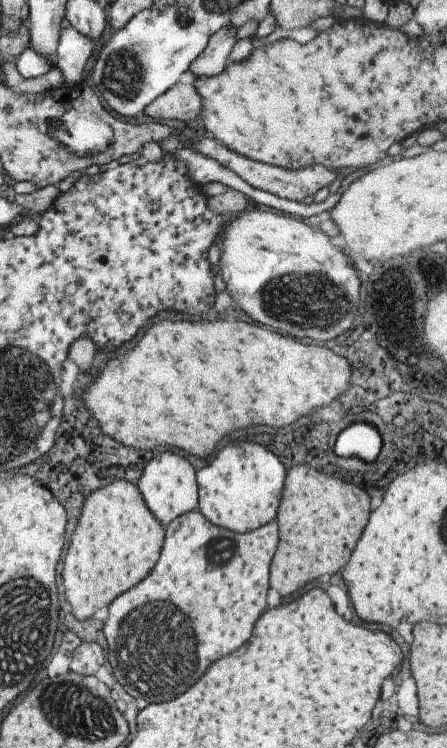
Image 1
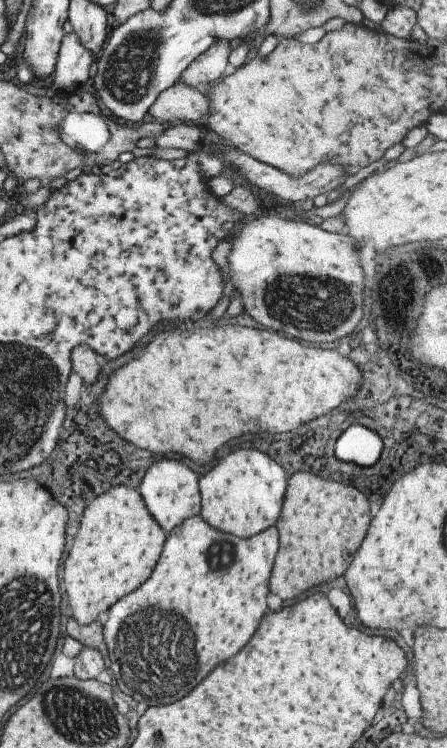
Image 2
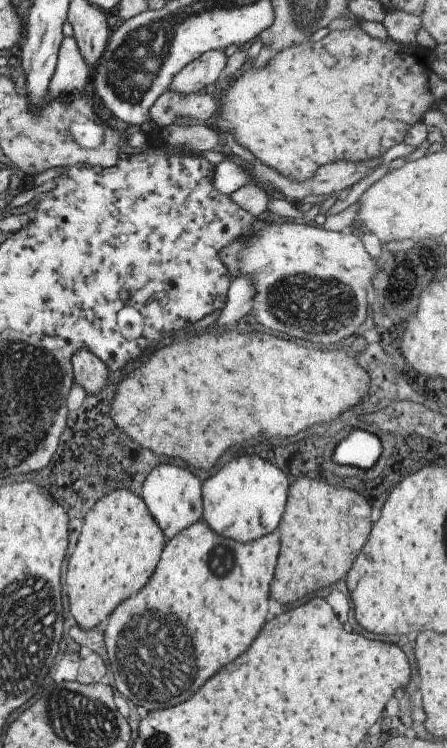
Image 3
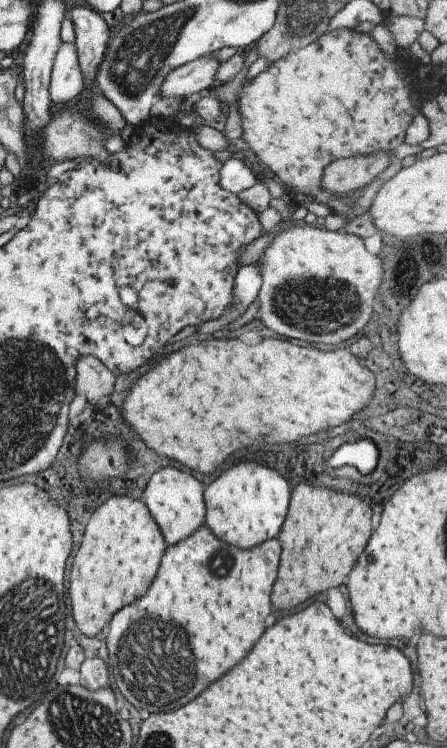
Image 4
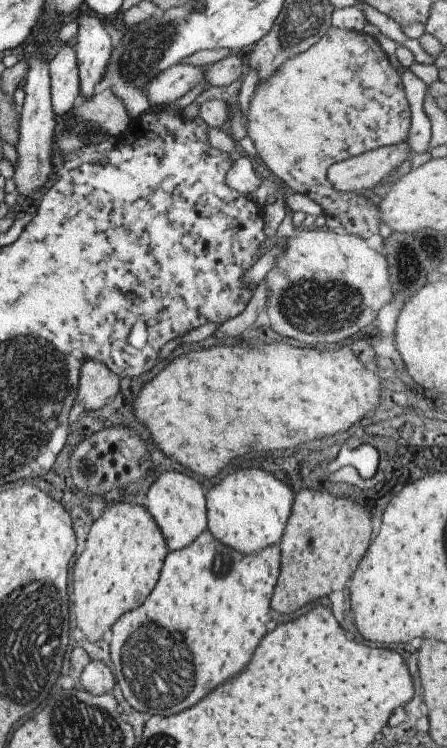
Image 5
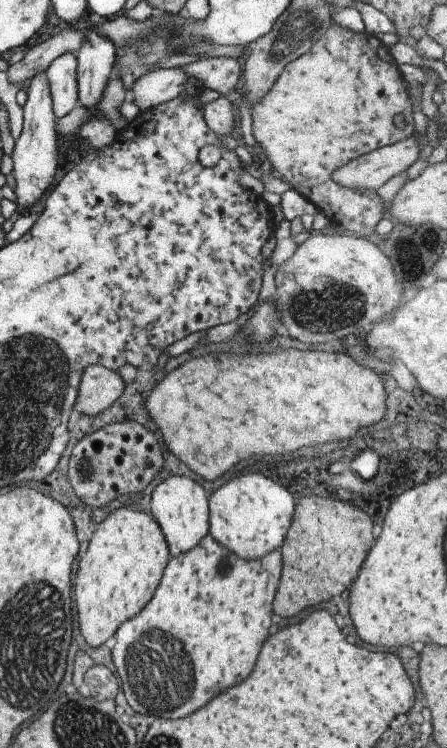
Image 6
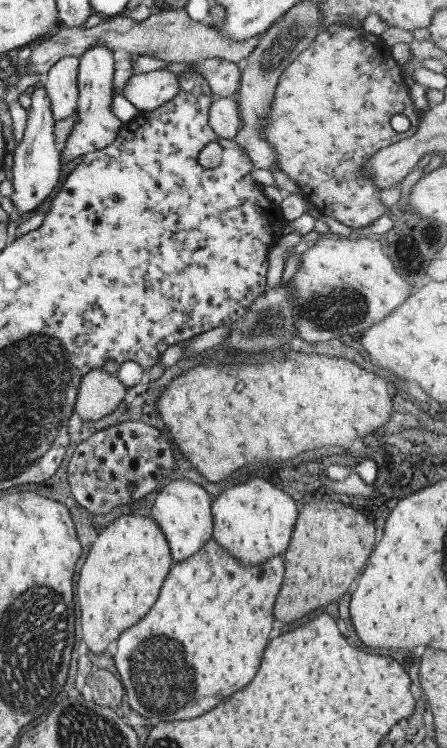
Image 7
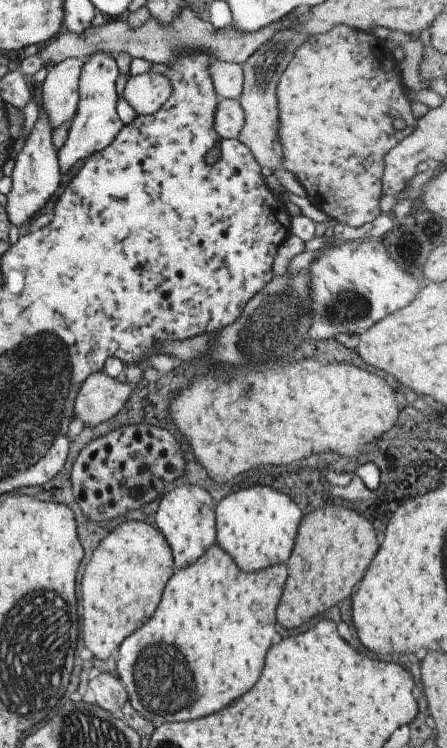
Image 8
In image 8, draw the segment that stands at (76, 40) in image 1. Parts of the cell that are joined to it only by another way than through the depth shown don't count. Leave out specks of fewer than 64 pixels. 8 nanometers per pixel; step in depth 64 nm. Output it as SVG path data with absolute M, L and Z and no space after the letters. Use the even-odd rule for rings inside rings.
M68 58L53 66L42 84L42 108L52 129L70 122L79 102L79 77L84 61Z

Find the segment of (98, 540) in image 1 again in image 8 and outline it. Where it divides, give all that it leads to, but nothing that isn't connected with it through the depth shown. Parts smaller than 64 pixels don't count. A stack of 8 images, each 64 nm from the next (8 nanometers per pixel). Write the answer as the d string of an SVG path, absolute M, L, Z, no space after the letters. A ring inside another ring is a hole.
M149 520L125 522L99 543L82 578L82 640L96 659L110 659L127 636L142 628L175 570L168 541Z

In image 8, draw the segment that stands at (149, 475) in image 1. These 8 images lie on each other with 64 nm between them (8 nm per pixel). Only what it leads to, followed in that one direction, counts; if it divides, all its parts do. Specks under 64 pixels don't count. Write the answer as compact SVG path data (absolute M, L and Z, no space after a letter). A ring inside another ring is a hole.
M184 485L173 488L162 496L154 515L154 525L170 545L176 570L194 564L217 542L214 499L198 485Z

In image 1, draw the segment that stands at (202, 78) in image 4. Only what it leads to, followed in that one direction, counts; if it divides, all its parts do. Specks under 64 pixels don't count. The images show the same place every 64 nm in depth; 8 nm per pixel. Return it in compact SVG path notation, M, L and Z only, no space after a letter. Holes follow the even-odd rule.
M232 26L220 28L213 36L210 36L206 48L190 66L190 72L196 78L221 74L226 68L226 62L228 62L236 42L236 31Z

